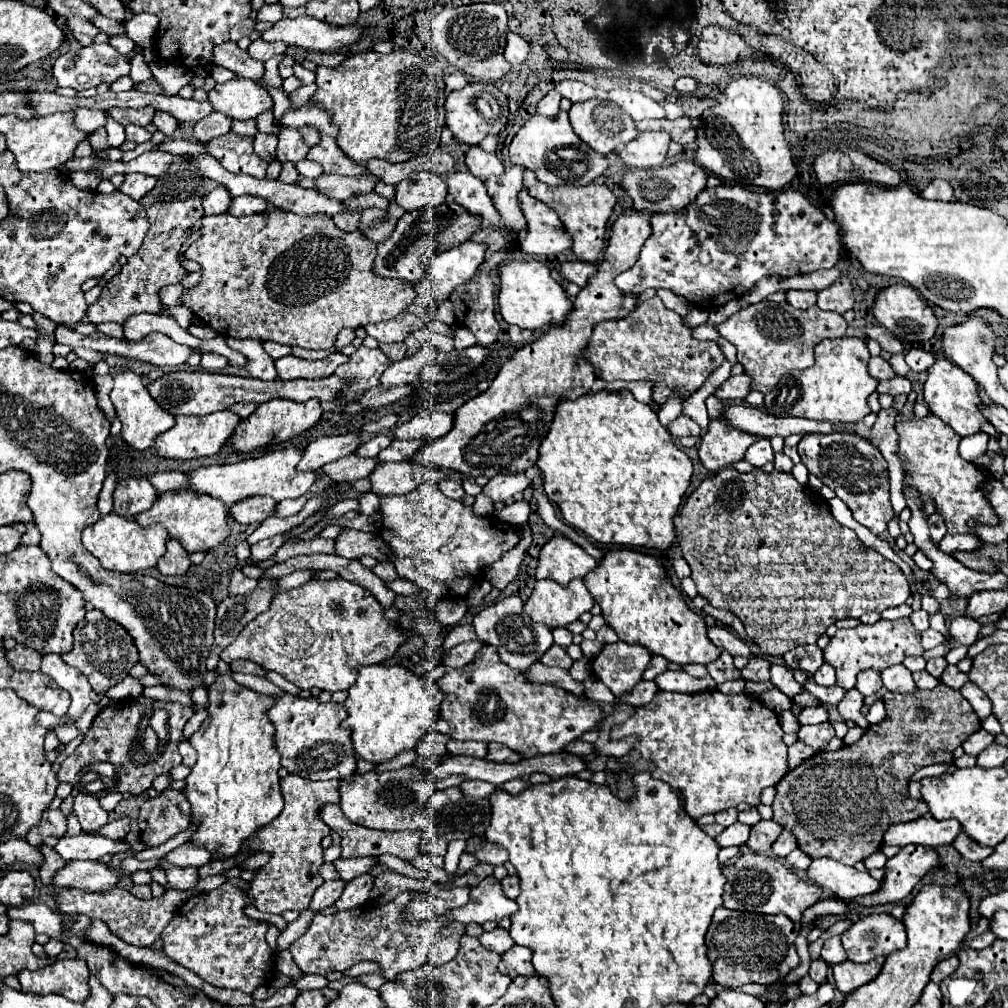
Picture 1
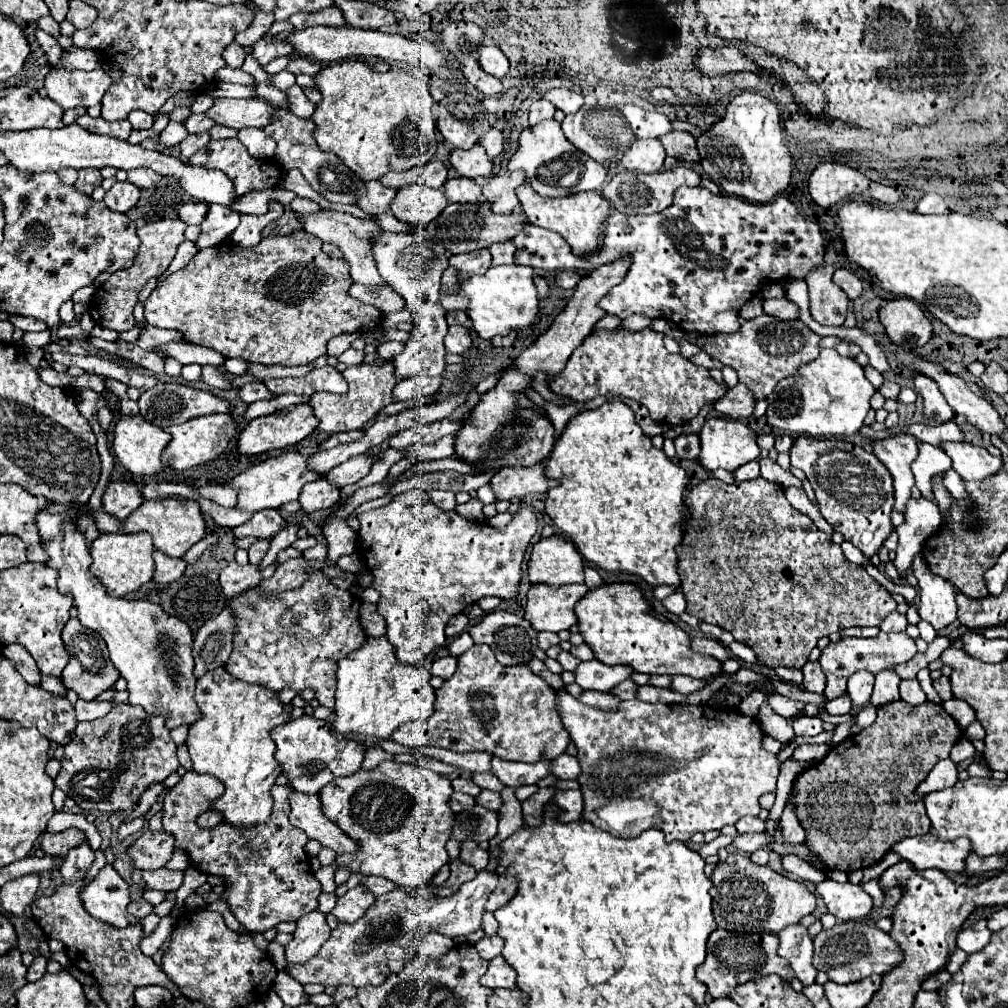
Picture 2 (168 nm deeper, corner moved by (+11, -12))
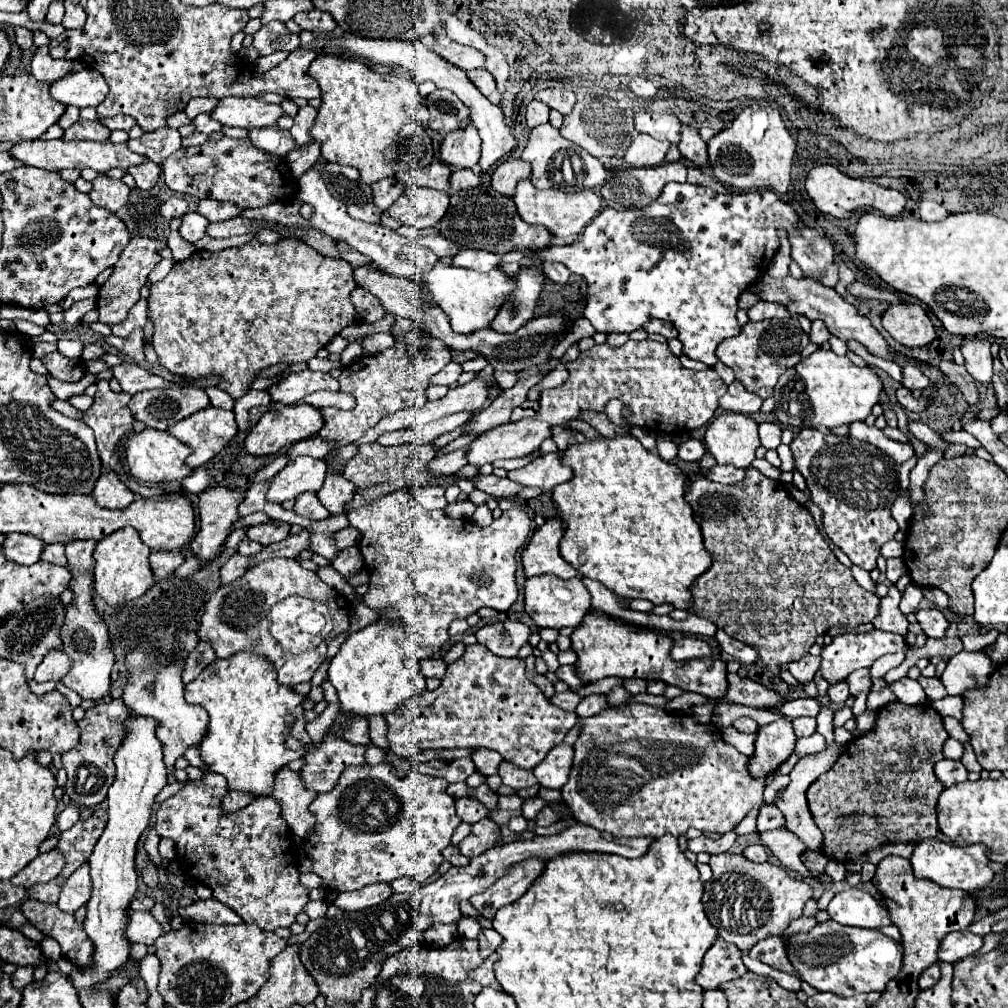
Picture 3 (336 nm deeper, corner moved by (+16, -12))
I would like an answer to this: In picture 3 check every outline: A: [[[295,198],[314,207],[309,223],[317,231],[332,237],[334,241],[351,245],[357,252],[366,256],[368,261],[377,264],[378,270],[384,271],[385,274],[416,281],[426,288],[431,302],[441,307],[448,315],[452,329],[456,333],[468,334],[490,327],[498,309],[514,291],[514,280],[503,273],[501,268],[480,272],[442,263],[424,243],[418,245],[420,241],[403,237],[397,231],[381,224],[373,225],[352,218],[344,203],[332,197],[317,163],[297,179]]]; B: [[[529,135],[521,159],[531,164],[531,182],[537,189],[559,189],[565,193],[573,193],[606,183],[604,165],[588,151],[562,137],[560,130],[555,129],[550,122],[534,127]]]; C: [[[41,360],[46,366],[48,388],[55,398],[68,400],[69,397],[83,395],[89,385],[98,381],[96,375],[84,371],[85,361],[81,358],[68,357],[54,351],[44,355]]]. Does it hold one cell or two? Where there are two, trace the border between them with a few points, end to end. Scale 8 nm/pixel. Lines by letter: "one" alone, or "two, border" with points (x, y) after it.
A: two, border (438, 261), (427, 271), (415, 280)
B: one
C: two, border (85, 372), (79, 380), (73, 382), (64, 381), (49, 373), (47, 374)

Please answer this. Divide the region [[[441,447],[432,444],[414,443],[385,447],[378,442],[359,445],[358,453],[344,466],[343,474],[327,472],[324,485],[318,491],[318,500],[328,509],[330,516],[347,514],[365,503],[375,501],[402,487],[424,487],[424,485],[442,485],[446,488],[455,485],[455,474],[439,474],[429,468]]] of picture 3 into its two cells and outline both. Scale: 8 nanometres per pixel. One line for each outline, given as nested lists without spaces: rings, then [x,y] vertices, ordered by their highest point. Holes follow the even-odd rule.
[[[378,442],[359,445],[358,453],[350,458],[344,466],[345,478],[357,485],[354,498],[347,505],[347,511],[357,509],[365,503],[375,501],[388,493],[402,487],[424,487],[424,485],[442,485],[446,488],[455,485],[455,474],[439,474],[429,468],[441,447],[432,444],[416,445],[414,443],[385,447]]]
[[[327,472],[324,485],[318,491],[318,500],[328,509],[330,516],[347,514],[347,505],[354,498],[357,485],[344,474]]]

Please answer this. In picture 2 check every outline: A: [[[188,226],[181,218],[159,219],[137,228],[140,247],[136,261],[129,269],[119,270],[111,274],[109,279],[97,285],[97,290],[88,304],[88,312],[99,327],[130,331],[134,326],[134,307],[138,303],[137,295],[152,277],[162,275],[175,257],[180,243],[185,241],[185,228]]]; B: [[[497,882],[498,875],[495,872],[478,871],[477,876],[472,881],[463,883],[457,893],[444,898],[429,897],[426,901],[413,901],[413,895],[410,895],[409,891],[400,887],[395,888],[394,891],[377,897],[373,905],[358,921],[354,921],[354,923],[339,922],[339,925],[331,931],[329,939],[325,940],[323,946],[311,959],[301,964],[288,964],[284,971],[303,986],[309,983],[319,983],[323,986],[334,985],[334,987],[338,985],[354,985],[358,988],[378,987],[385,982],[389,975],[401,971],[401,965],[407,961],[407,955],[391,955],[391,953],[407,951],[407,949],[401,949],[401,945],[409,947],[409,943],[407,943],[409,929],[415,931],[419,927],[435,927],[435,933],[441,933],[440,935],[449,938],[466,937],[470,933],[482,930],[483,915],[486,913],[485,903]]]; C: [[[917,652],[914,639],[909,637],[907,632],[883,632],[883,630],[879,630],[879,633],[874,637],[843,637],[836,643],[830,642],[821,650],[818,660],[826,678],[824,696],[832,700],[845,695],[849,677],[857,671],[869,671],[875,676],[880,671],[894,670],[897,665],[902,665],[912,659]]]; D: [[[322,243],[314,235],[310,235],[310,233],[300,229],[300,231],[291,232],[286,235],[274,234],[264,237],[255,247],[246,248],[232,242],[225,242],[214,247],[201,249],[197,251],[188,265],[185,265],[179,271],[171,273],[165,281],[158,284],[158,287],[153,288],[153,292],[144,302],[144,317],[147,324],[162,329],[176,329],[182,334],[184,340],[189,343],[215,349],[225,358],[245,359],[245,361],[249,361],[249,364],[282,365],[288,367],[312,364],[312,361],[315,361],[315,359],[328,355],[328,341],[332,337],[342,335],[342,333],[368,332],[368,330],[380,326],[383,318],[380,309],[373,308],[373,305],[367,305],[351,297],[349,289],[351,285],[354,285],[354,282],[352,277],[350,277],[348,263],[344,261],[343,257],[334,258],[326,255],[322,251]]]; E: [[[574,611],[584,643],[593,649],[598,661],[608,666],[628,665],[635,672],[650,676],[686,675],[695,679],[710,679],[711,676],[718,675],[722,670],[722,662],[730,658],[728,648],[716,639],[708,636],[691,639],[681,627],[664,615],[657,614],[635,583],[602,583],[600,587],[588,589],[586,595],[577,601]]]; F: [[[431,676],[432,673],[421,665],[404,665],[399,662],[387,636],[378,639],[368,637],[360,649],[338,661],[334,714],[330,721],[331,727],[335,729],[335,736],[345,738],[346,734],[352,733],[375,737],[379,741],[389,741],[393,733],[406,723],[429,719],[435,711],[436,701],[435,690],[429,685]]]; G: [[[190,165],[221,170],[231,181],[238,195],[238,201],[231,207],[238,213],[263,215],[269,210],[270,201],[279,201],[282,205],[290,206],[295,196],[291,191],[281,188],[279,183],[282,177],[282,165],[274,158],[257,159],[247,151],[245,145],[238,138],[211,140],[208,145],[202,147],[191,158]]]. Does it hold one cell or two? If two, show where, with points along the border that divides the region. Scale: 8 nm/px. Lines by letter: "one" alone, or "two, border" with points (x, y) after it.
A: one
B: one
C: one
D: one
E: two, border (692, 639), (689, 646), (695, 652), (709, 654), (721, 662)
F: one
G: two, border (278, 184), (250, 190), (239, 197)

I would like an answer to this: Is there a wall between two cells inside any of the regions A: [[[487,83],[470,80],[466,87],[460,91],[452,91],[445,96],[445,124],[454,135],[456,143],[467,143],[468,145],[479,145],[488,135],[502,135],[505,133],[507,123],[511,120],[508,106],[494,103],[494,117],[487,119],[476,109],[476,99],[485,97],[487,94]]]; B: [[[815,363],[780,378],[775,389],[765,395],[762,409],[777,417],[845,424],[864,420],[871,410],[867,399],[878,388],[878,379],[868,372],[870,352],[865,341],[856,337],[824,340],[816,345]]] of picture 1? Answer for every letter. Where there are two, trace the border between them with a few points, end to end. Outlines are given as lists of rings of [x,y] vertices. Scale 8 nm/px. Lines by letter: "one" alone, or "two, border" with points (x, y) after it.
A: one
B: one

